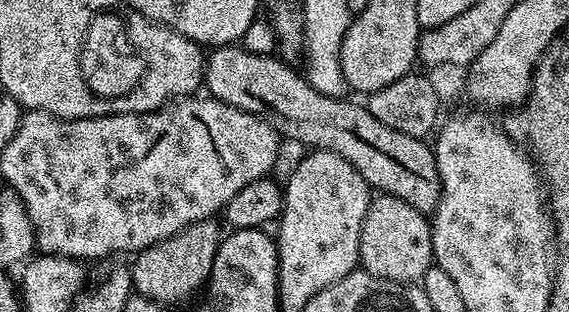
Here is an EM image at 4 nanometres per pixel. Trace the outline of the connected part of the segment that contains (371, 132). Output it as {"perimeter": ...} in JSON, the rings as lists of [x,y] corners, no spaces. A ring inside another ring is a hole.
{"perimeter":[[[238,44],[219,46],[211,54],[214,55],[206,58],[204,75],[205,89],[210,89],[207,90],[209,97],[255,114],[258,118],[265,118],[283,139],[291,138],[292,141],[306,146],[305,148],[336,152],[336,156],[348,160],[348,164],[352,164],[352,168],[360,172],[362,179],[370,185],[371,191],[391,194],[404,200],[404,204],[416,208],[416,212],[433,215],[434,209],[438,207],[442,183],[438,180],[434,151],[423,139],[408,136],[408,132],[396,132],[396,128],[388,128],[388,124],[380,124],[380,120],[376,120],[376,116],[372,116],[372,112],[363,103],[361,106],[358,102],[349,102],[349,97],[346,96],[333,98],[316,92],[316,88],[312,88],[301,73],[296,74],[288,67],[291,65],[281,57],[268,54],[256,56],[243,50]]]}

